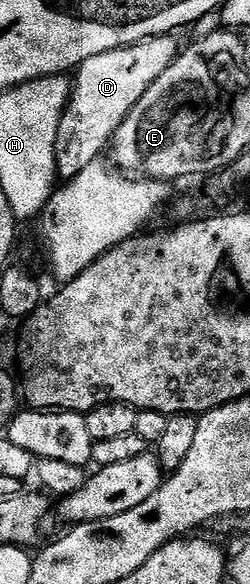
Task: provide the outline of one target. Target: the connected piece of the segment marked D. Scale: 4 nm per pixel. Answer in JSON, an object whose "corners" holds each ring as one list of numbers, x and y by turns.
{"corners":[[178,36,148,37,137,45,123,45,101,55,85,59,73,77,71,99,61,115,55,144,55,172,67,183,74,182,85,167,100,160,108,152,115,132,121,127,129,111,149,91,149,87,162,75,181,52]]}

